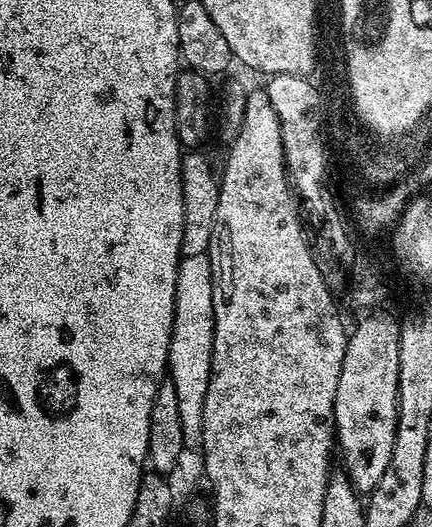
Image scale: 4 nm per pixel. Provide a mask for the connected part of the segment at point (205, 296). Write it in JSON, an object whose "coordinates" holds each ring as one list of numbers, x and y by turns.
{"coordinates":[[208,252,182,256,177,264,175,279,175,307,173,330,169,344,167,375,175,383,179,403,179,421,182,423,182,443,186,450,200,450,203,435,203,399,213,372,213,340,215,339,215,307,213,306,213,276]]}

